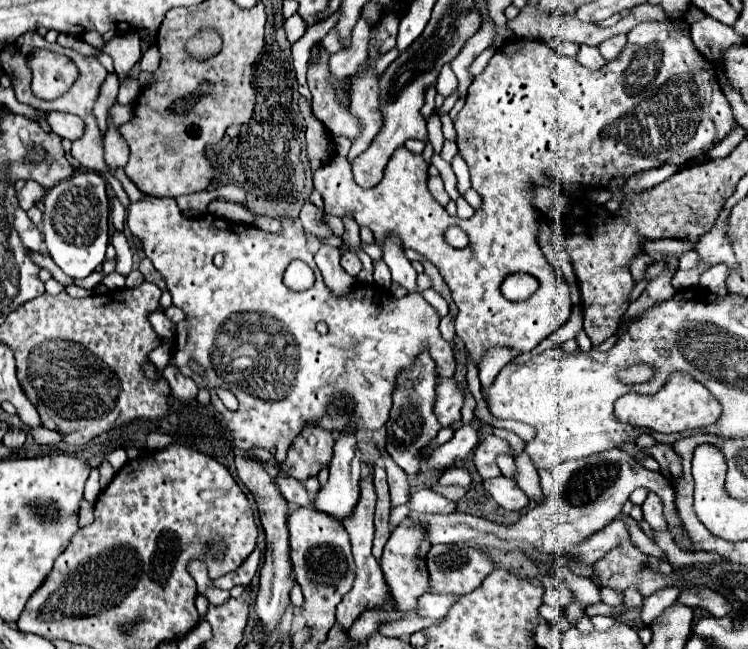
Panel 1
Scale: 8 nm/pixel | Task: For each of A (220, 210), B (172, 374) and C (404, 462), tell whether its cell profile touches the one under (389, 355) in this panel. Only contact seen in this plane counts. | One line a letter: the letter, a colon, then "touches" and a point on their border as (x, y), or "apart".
A: touches (229, 219)
B: touches (185, 374)
C: touches (405, 368)

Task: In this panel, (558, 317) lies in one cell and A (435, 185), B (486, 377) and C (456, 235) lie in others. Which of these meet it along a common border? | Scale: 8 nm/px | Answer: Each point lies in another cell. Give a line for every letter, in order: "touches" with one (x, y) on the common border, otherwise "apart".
A: touches (432, 195)
B: touches (496, 347)
C: touches (449, 242)

